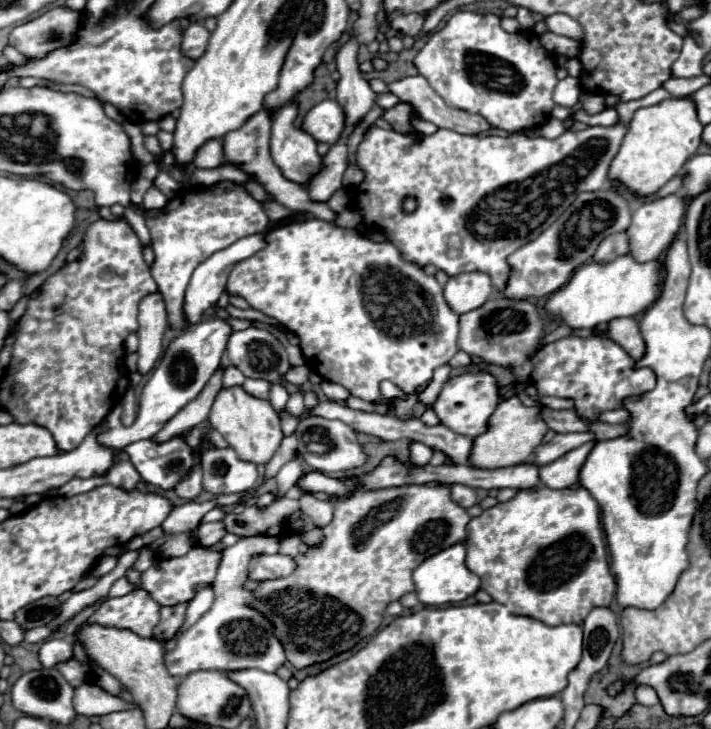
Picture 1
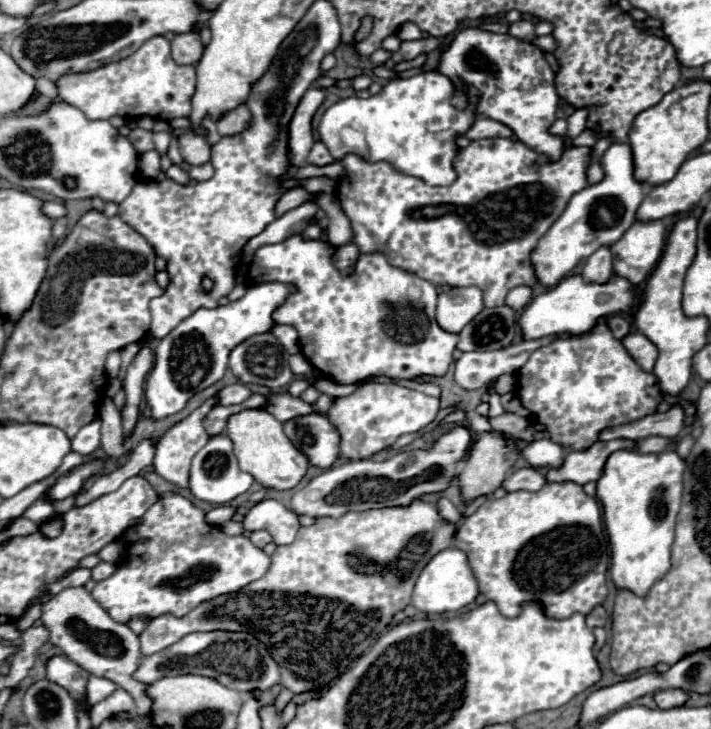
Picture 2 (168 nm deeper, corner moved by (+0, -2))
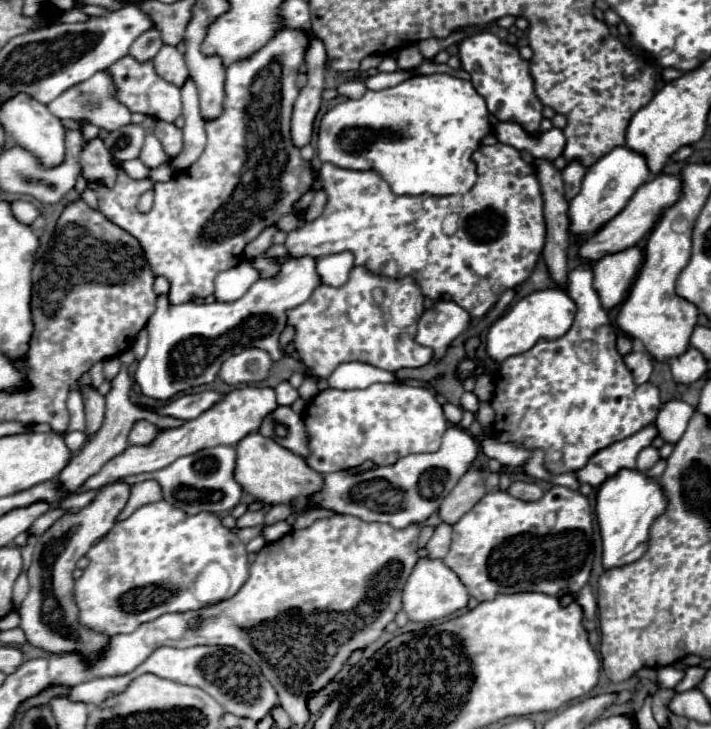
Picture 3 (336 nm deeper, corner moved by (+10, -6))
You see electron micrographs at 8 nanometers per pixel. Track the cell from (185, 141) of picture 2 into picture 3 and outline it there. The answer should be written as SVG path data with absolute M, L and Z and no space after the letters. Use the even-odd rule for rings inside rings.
M158 120L154 128L154 136L162 142L162 148L170 158L176 158L182 152L182 130L176 128L174 124Z

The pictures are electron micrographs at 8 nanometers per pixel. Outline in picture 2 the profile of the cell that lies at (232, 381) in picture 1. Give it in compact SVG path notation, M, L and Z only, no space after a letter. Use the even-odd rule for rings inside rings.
M216 398L208 400L198 410L194 410L190 416L186 416L178 424L170 426L158 438L158 442L156 442L156 456L154 456L154 470L156 470L156 474L160 474L162 478L166 478L168 482L172 482L176 486L184 486L186 488L186 478L188 478L188 470L190 470L190 458L194 458L194 454L210 440L210 436L206 434L206 430L202 426L202 418L214 408L214 404L216 404Z

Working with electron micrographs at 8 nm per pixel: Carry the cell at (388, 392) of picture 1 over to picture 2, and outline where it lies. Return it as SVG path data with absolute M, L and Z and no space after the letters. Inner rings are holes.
M364 382L350 396L336 398L328 410L328 420L340 434L338 456L348 460L366 460L390 448L398 436L428 428L440 412L440 400L412 388L388 382Z

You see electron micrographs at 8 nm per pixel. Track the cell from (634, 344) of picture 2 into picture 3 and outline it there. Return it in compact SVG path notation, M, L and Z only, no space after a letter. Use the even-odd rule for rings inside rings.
M630 352L624 356L624 364L632 370L634 382L644 384L652 374L652 358L646 352Z

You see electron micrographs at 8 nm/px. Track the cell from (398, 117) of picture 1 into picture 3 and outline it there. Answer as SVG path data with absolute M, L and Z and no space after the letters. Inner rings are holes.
M450 74L412 76L398 86L384 90L366 90L358 100L344 100L330 108L318 130L318 158L338 168L350 170L376 170L392 188L394 194L464 194L476 182L476 166L472 152L480 146L480 140L492 132L488 108L482 96L476 94L470 80L460 80Z

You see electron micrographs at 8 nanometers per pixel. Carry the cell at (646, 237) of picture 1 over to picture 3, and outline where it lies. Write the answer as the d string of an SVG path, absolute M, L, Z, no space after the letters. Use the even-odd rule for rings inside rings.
M632 246L628 250L604 254L594 262L594 290L598 292L604 308L614 308L626 298L638 268L642 266L642 258L644 254L640 246Z

